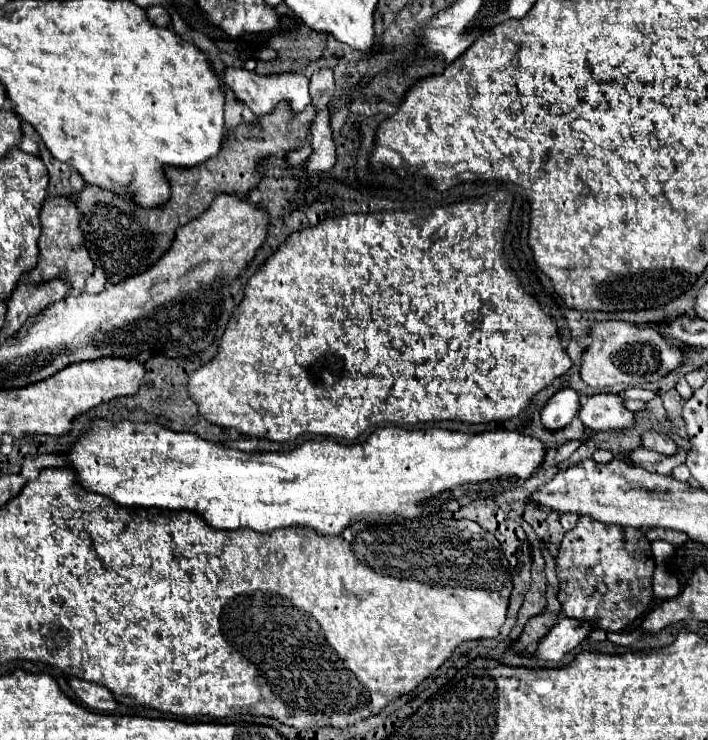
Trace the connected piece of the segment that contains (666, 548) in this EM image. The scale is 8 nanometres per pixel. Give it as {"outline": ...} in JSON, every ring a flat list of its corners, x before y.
{"outline":[[664,540,652,542,652,554,654,554,654,558,656,558,658,564,668,562,668,560,672,558,672,552,674,552,674,546,672,546,672,544,668,544,668,542,664,542]]}

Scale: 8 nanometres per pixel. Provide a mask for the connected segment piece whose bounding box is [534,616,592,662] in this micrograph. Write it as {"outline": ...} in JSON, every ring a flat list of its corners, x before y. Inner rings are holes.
{"outline":[[562,616,556,626,540,640,540,644,534,650,534,656,538,660,550,660,550,662,560,662,564,654,574,650,586,636,592,632,590,624,584,624,580,620,572,620]]}

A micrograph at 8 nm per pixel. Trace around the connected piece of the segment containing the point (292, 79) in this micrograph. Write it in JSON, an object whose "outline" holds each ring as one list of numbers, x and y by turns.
{"outline":[[228,66,224,72,224,82,234,92,238,100,242,100,256,116,264,116,276,108,280,102,288,102,292,112,302,112,312,102,308,94,308,78,304,74,278,74,278,76,260,76,256,72,248,72,244,68]]}

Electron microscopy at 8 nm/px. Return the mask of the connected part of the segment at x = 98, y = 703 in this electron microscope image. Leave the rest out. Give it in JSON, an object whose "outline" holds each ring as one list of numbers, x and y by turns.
{"outline":[[72,678,70,686,72,686,74,694,90,708,112,712,118,706,118,702,112,698,112,694,106,692,104,686,98,686,98,684,92,684,86,680,78,680,78,678]]}

